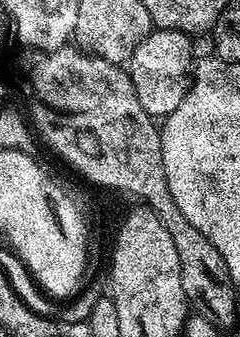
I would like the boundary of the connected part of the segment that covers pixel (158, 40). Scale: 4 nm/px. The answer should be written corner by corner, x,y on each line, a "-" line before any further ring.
156,27
133,50
125,68
129,73
133,90
138,102
144,110
154,118
165,118
181,106
185,94
191,89
193,65
196,63
195,48
192,37
186,32
178,32
172,28

